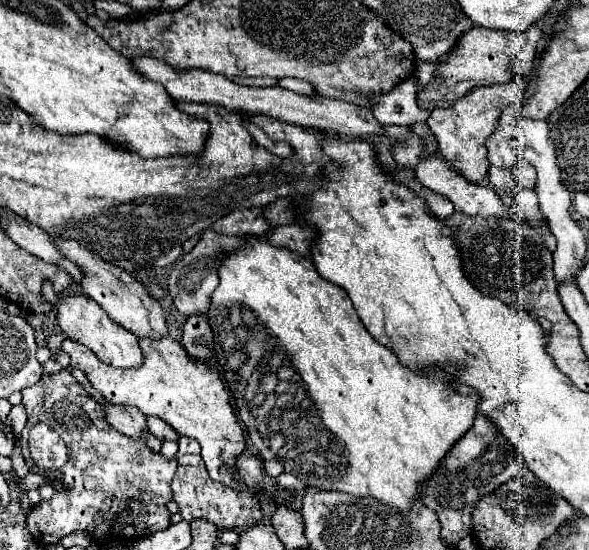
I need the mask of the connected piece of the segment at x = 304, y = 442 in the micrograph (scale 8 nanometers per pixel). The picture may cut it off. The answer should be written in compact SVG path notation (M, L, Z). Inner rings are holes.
M252 240L250 246L244 250L238 250L236 254L228 256L218 270L220 286L210 296L210 326L214 330L214 348L218 354L218 362L222 366L222 374L228 382L228 388L232 396L236 398L240 418L246 426L246 432L258 450L262 460L276 460L284 466L288 474L294 474L300 478L306 486L318 488L318 490L334 490L334 492L346 492L358 498L376 498L378 502L398 508L398 510L412 510L414 502L421 502L422 484L426 484L434 472L440 468L442 458L452 450L452 446L472 428L476 418L476 406L480 396L470 386L458 386L458 382L448 382L442 378L442 374L416 374L414 370L402 366L396 358L396 354L378 344L370 332L362 326L362 320L358 318L354 304L350 302L348 294L340 290L338 284L326 282L310 262L310 258L302 258L296 252L290 252L286 248L274 248L266 240Z

